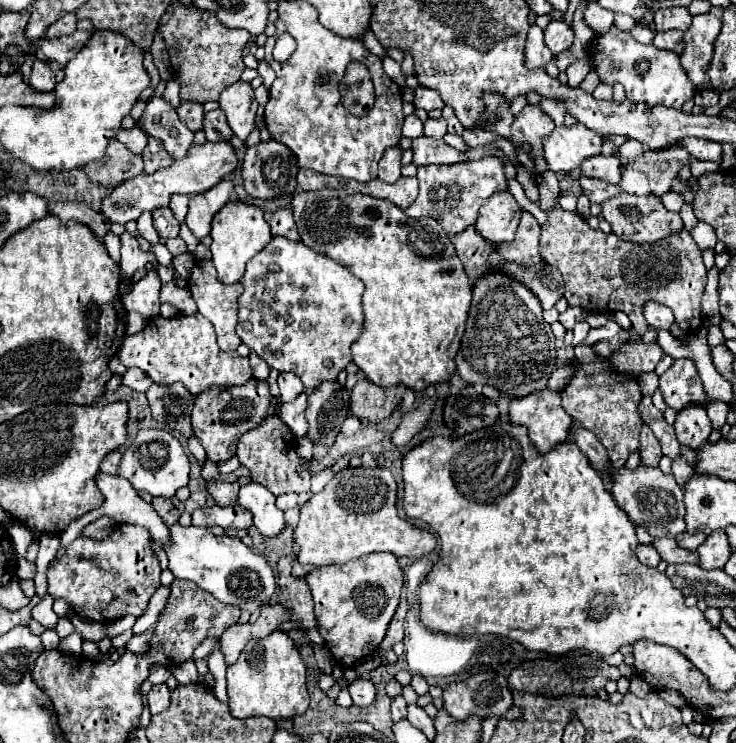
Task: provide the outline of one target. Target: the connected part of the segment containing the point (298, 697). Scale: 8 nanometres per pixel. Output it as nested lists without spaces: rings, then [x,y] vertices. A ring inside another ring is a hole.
[[[272,632],[262,640],[250,640],[238,662],[226,670],[228,706],[234,718],[266,716],[272,720],[294,718],[308,710],[310,696],[306,690],[306,668],[294,642],[284,632]]]

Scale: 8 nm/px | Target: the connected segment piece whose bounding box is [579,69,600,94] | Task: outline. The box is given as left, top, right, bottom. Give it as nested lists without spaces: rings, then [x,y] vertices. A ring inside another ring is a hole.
[[[592,69],[580,83],[579,87],[586,93],[592,94],[599,84],[600,79],[598,78],[598,74]]]

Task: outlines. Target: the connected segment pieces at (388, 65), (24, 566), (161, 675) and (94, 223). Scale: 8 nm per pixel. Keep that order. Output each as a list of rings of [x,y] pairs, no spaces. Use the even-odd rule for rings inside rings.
[[[390,56],[382,58],[382,64],[384,64],[384,72],[398,84],[398,86],[406,86],[406,74],[402,72],[400,64],[394,62]]]
[[[20,558],[20,560],[18,560],[16,576],[18,576],[20,580],[34,580],[34,576],[36,576],[36,564],[34,564],[34,562],[28,562],[26,558]]]
[[[154,665],[150,668],[148,680],[153,684],[160,684],[166,682],[166,680],[172,675],[170,668],[163,665]]]
[[[64,202],[64,206],[60,204],[54,204],[52,208],[52,214],[58,216],[62,222],[66,220],[76,220],[80,224],[86,224],[98,238],[104,238],[108,226],[104,224],[102,216],[98,216],[98,212],[94,212],[92,208],[88,208],[86,204],[80,204],[80,202]]]

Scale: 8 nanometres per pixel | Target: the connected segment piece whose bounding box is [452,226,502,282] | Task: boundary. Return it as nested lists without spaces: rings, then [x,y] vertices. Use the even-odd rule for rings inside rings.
[[[474,226],[456,234],[452,238],[452,244],[472,282],[478,280],[478,276],[486,276],[486,272],[494,272],[494,268],[502,264],[502,256],[494,252],[496,244],[484,240]]]

